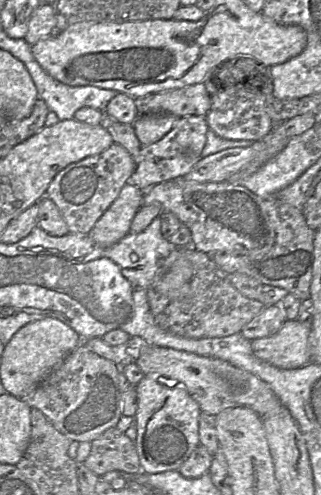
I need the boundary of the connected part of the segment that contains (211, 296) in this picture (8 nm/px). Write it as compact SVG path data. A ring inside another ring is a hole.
M192 246L172 248L172 251L158 268L148 288L147 298L156 324L163 330L185 338L216 338L240 333L242 328L257 316L266 306L260 301L242 295L213 261L212 256ZM185 256L193 268L189 291L183 297L168 298L157 289L161 277L179 257Z

